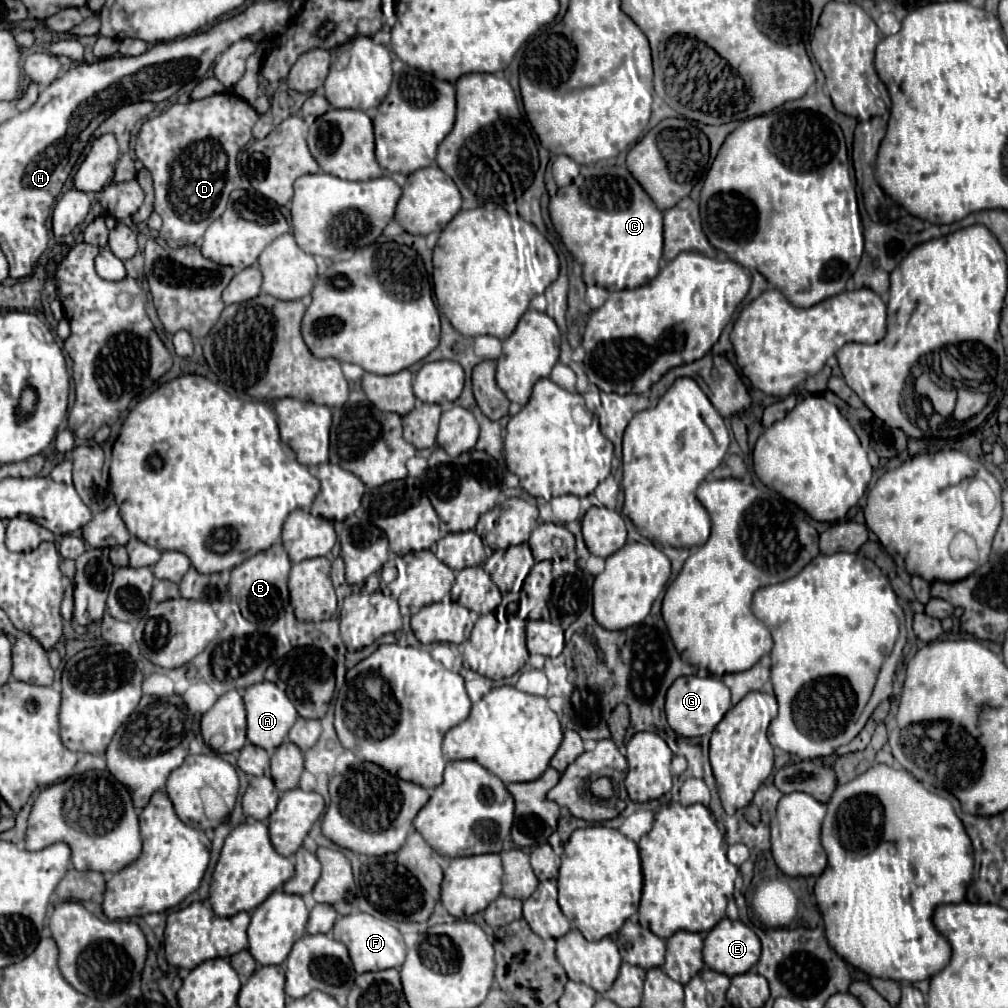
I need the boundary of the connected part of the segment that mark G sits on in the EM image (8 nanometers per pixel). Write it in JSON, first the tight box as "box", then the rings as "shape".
{"box":[665,676,731,736],"shape":[[[683,676],[671,684],[667,690],[665,714],[669,726],[679,736],[705,736],[711,734],[713,728],[721,722],[725,712],[731,708],[731,694],[729,688],[723,684],[721,678],[716,676]]]}

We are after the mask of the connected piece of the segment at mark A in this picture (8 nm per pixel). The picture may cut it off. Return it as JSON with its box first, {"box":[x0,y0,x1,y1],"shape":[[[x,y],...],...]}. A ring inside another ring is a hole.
{"box":[243,680,297,752],"shape":[[[267,680],[247,686],[243,692],[243,702],[247,710],[247,740],[259,748],[265,748],[267,752],[273,752],[283,742],[283,738],[287,736],[289,728],[297,718],[293,702],[287,698],[283,690],[279,690],[273,682]]]}

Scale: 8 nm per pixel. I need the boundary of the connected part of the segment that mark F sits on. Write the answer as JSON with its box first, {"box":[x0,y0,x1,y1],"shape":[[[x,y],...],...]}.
{"box":[333,912,405,972],"shape":[[[355,912],[355,914],[347,914],[341,916],[335,922],[333,928],[333,938],[343,942],[349,950],[351,962],[355,972],[377,972],[377,970],[387,970],[387,968],[399,968],[405,960],[405,942],[403,942],[403,934],[393,928],[391,924],[365,914],[365,912]]]}

